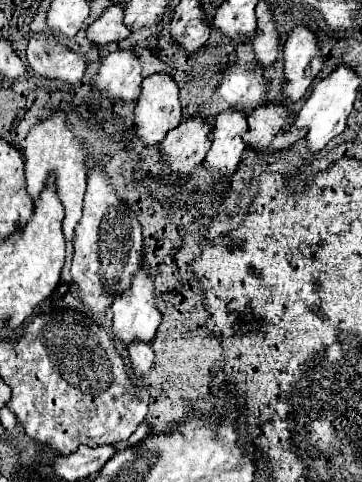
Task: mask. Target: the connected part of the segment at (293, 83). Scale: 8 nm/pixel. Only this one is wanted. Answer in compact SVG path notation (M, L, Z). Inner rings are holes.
M295 27L283 43L283 85L285 99L297 103L311 87L323 61L315 35L305 27Z

